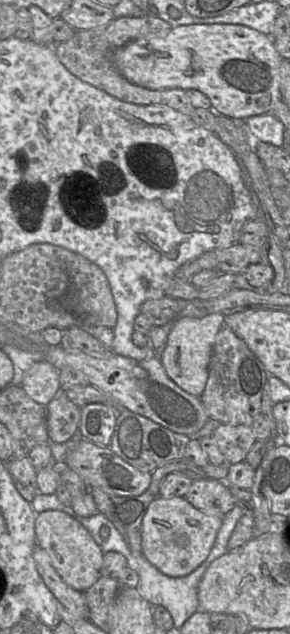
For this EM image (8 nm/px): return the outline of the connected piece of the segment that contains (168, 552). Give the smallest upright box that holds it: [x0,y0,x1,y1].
[142,497,223,577]

